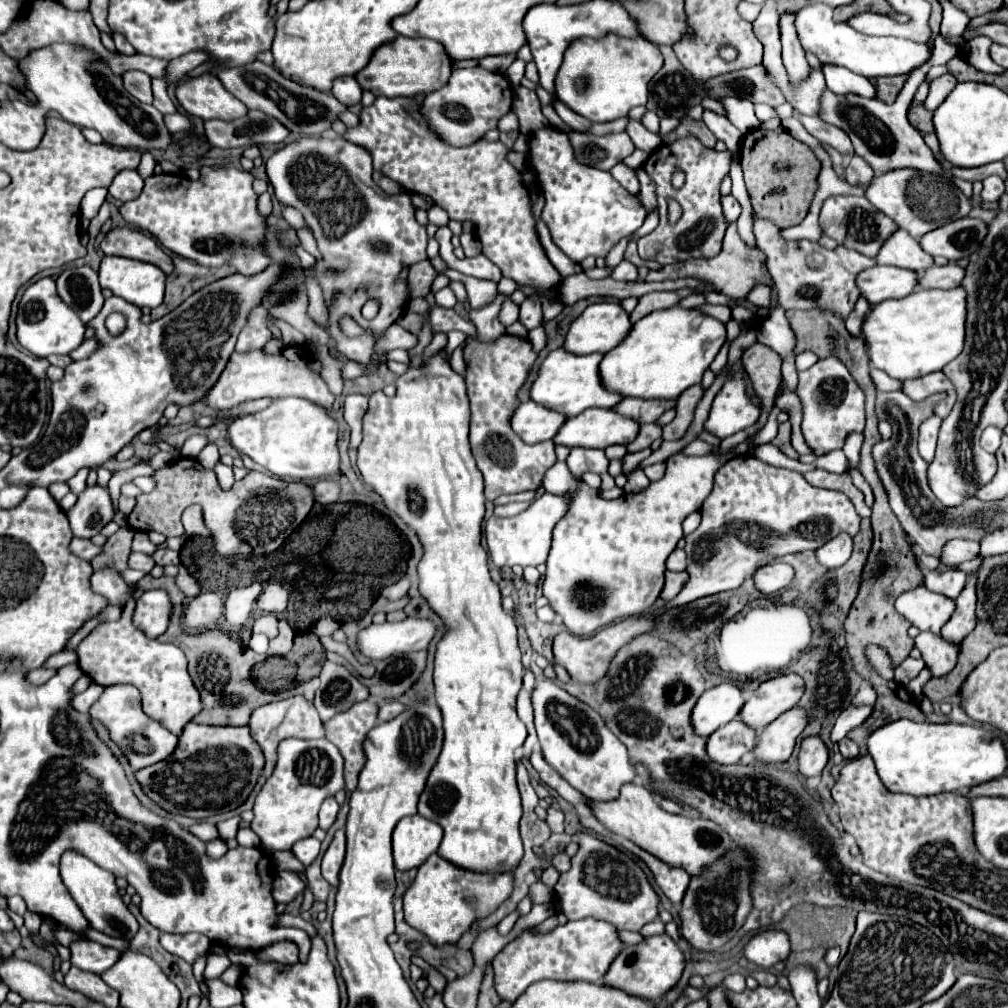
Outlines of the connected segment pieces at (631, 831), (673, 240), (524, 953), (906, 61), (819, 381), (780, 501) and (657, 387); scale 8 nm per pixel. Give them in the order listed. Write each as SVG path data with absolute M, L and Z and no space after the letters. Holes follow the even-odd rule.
M634 782L622 784L620 794L614 800L608 802L588 800L588 804L594 818L600 824L604 824L608 830L632 840L634 844L658 856L670 866L686 868L690 876L694 876L694 872L700 872L706 864L710 864L710 860L716 860L718 856L722 856L726 850L734 846L732 838L712 820L690 816L690 814L688 816L670 814L656 802L656 798L644 786L638 786Z
M686 136L686 138L680 138L680 140L672 142L672 144L658 146L648 156L648 160L642 164L642 168L646 170L646 174L656 184L656 200L658 200L658 210L660 210L660 224L658 224L658 228L652 234L648 234L648 236L638 240L638 254L640 254L642 260L656 260L660 264L674 264L674 262L688 260L688 256L710 258L710 256L716 256L720 252L722 238L724 238L724 232L726 232L726 224L724 224L724 216L722 216L722 206L720 206L720 184L722 184L724 176L729 174L733 155L734 152L731 150L727 149L718 152L714 148L706 148L696 136ZM674 168L682 168L684 174L686 174L686 182L678 190L670 184ZM668 198L678 200L678 204L682 206L682 216L680 216L680 220L676 224L668 222L668 206L666 206Z
M596 918L566 922L552 928L550 932L534 932L528 928L520 932L510 944L506 944L492 960L494 988L502 1000L514 1002L530 984L546 978L560 982L600 982L612 960L620 954L622 946L624 944L616 926Z
M810 4L796 14L796 34L806 52L812 52L822 64L844 66L854 74L872 78L872 76L896 76L908 74L914 68L930 60L930 50L926 44L918 44L902 38L874 38L856 32L848 24L838 24L832 18L832 8L826 4Z
M838 356L820 358L812 368L798 372L798 388L796 394L804 404L804 420L802 432L806 442L814 448L814 454L826 454L830 450L842 448L848 432L864 430L864 392L850 376L848 368L840 362Z
M752 454L728 460L714 476L714 490L704 500L700 526L686 536L690 580L668 608L702 596L738 588L762 564L804 550L818 550L840 532L856 536L860 516L850 498L836 490L816 488L800 472L770 466Z
M678 306L658 310L658 312L652 312L644 318L640 318L636 324L632 324L626 338L616 348L612 348L610 352L604 354L598 374L600 374L602 386L620 396L636 396L642 400L654 400L654 398L656 400L674 400L688 386L702 380L704 370L710 366L710 362L718 354L720 346L724 344L724 340L726 340L724 324L710 316L704 316L698 310L686 310L686 308L678 308Z

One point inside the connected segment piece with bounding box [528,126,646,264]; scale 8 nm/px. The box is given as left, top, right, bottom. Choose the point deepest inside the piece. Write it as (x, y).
(588, 212)

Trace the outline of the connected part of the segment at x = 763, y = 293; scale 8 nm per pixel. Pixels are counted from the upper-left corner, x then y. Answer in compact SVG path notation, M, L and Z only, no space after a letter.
M756 284L752 290L754 290L754 294L748 294L746 300L752 302L752 304L768 308L768 304L770 304L770 288L764 286L764 284Z

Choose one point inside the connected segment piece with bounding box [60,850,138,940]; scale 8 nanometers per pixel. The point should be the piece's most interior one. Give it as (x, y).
(94, 890)

